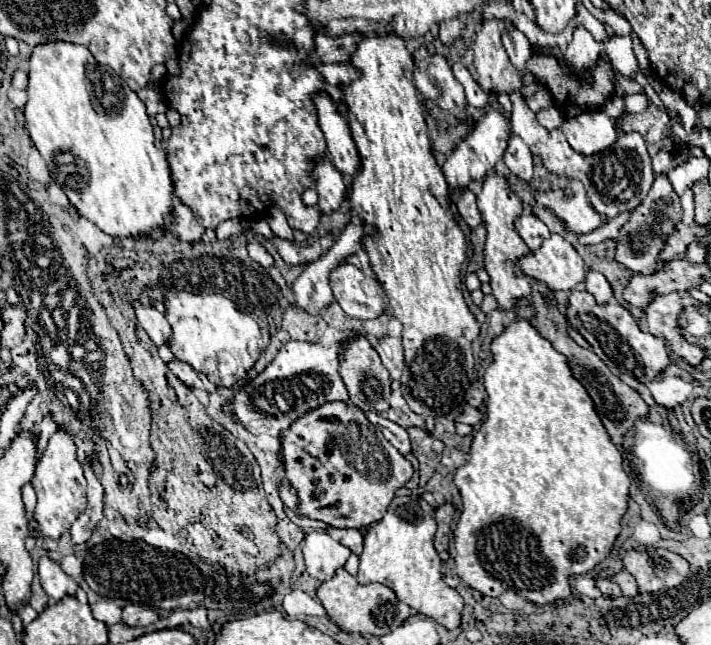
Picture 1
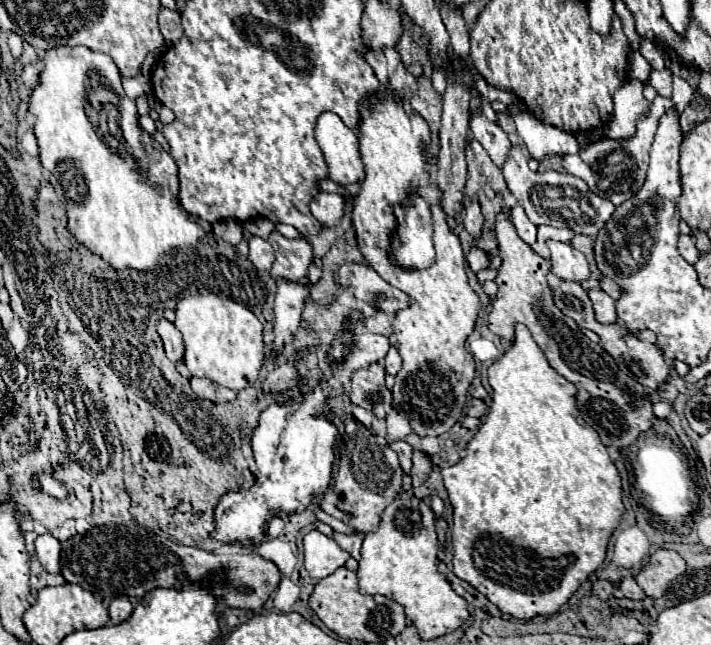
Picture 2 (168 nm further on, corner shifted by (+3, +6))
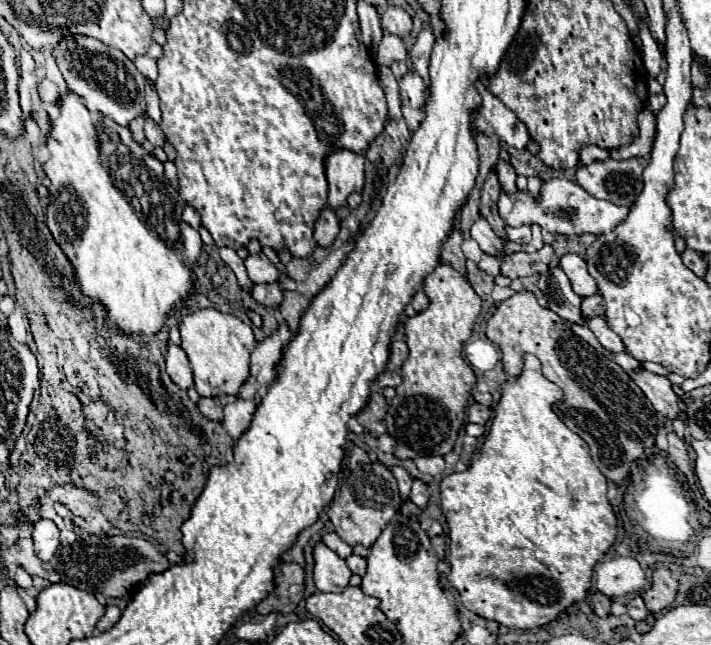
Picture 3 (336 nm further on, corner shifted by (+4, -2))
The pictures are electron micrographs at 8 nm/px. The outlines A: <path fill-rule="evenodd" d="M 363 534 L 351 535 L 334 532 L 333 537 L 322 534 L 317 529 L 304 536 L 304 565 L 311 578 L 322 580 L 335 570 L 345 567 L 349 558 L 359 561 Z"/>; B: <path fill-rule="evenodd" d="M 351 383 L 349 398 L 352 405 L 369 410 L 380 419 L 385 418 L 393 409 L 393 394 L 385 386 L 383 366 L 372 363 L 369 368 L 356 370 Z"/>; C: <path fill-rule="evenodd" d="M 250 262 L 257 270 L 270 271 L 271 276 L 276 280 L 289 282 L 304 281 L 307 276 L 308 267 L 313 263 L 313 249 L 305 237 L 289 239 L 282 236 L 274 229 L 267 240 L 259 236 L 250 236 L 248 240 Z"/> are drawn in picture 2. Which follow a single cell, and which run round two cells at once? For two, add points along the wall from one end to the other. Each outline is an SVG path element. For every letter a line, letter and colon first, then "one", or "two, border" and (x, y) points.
A: two, border (333, 537), (341, 547), (351, 556)
B: one
C: two, border (267, 240), (274, 255), (274, 260), (269, 270)

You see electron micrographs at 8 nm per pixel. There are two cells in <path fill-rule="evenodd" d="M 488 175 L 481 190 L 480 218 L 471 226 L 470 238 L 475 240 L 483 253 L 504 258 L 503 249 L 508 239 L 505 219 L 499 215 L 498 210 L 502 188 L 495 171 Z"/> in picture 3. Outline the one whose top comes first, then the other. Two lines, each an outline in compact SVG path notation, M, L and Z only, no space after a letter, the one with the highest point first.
M495 171L488 174L483 190L481 190L480 199L480 217L485 218L489 223L489 227L501 239L506 239L506 223L505 219L499 215L498 202L501 195L501 185Z
M480 217L475 220L470 228L470 238L475 240L483 253L504 258L503 249L508 243L508 239L501 239L497 236L485 218Z

